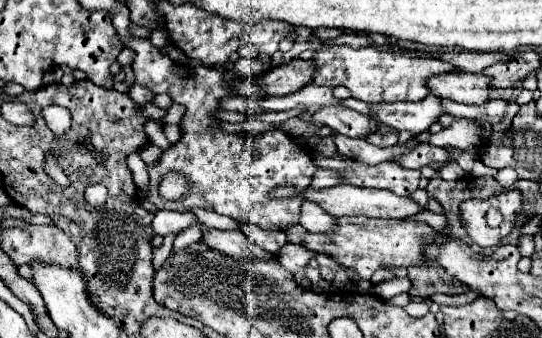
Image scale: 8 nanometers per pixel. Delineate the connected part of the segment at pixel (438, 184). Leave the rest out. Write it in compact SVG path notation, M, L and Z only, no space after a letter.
M435 178L429 182L427 186L427 192L429 196L435 196L443 208L445 208L445 216L447 216L447 222L449 222L449 234L451 236L457 236L457 238L463 238L475 252L483 252L481 246L473 244L467 236L467 230L463 226L463 220L461 220L461 202L465 202L467 198L473 198L471 192L475 192L477 196L477 190L465 190L465 196L463 196L463 190L461 190L461 180L453 180L453 182L445 182L443 178Z

